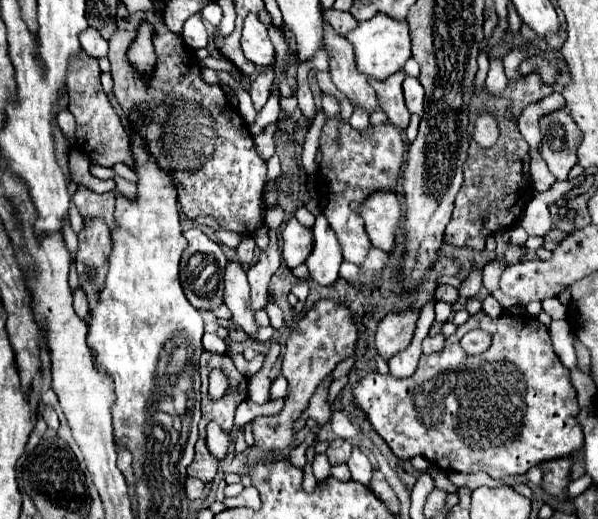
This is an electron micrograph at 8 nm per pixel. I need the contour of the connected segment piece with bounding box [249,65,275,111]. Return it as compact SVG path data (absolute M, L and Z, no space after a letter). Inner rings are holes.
M269 65L269 69L261 71L255 79L253 79L253 85L249 89L249 95L253 99L253 105L255 105L255 111L261 111L263 105L267 103L269 99L269 85L273 83L275 79L275 71L273 71L273 65Z

